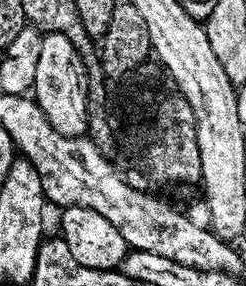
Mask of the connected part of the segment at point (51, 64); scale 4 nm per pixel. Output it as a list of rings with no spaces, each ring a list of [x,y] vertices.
[[[57,31],[48,32],[40,43],[40,60],[36,63],[36,79],[32,97],[43,109],[51,127],[64,136],[80,137],[87,132],[88,118],[90,116],[90,93],[86,89],[86,65],[82,62],[79,46],[72,43],[64,34]]]

